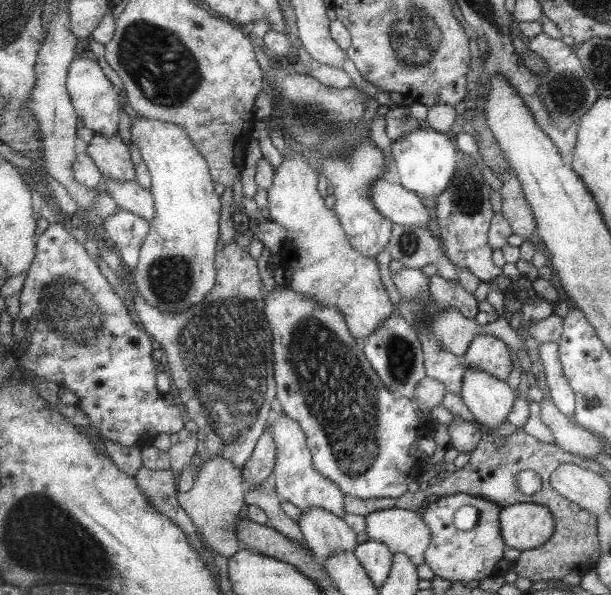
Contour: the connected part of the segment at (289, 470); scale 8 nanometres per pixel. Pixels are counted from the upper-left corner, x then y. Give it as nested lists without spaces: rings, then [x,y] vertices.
[[[283,412],[282,415],[275,415],[273,423],[268,427],[271,431],[273,442],[276,442],[276,462],[271,472],[274,479],[274,488],[281,498],[281,501],[287,501],[294,504],[300,512],[306,512],[310,508],[322,508],[327,512],[334,513],[335,516],[342,517],[345,513],[345,494],[338,485],[327,479],[313,467],[312,453],[306,444],[306,435],[300,425],[295,420],[291,420]]]

